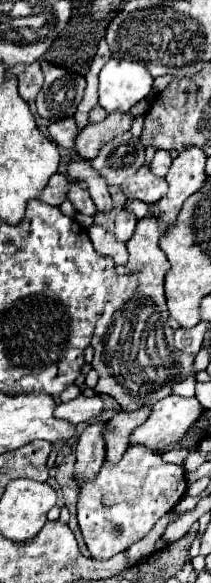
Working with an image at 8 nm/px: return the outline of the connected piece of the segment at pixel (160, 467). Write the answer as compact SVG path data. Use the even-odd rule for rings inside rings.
M131 444L117 464L105 460L97 476L85 480L77 500L77 520L91 558L109 560L141 540L161 516L175 508L185 490L185 470L163 462L159 454L141 444Z

